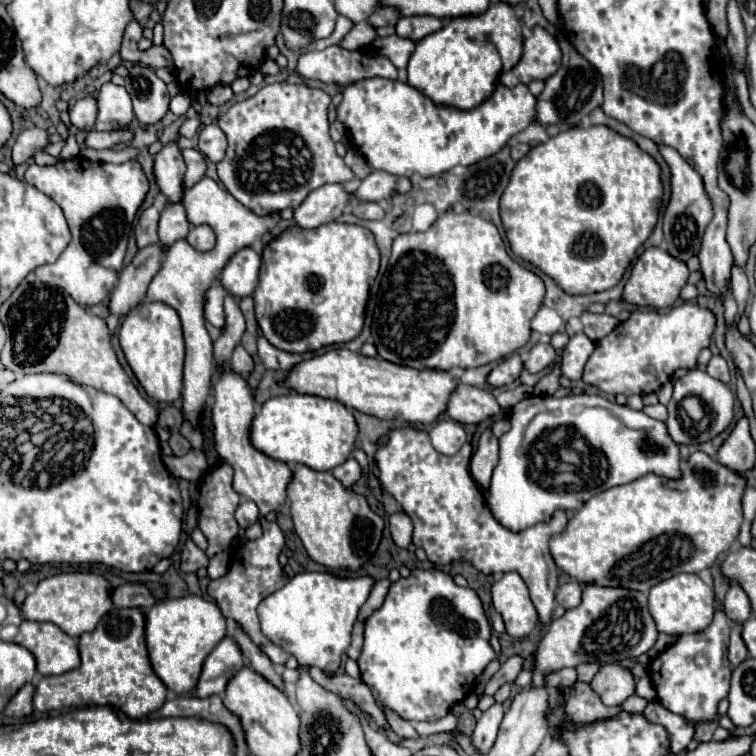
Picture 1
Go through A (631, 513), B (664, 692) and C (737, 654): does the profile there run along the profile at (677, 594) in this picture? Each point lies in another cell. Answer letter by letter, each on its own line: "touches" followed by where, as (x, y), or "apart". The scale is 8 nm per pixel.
A: touches (670, 577)
B: touches (701, 629)
C: apart

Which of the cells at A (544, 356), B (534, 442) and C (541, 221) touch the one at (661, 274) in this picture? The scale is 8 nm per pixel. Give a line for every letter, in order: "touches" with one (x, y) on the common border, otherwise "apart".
A: apart
B: apart
C: touches (634, 260)

